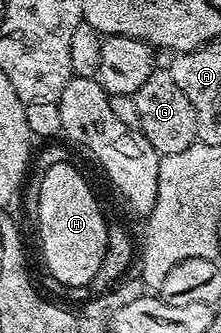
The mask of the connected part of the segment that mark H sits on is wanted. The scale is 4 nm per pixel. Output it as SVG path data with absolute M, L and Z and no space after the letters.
M59 161L44 171L39 181L39 245L57 284L71 289L90 286L105 255L108 224L90 183L73 166Z

